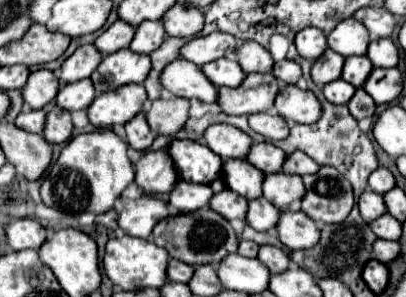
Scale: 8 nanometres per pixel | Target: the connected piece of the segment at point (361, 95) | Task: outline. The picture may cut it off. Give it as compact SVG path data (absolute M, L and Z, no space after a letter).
M357 90L347 106L349 106L349 112L353 114L355 120L363 120L363 118L369 118L369 116L375 114L373 98L363 90Z

